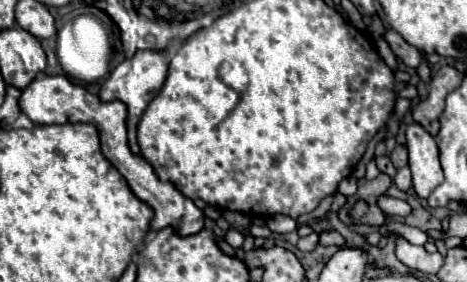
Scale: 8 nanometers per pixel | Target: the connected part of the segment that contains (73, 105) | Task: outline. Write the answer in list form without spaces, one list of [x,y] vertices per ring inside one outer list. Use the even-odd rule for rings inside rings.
[[[39,74],[23,92],[19,100],[21,112],[35,124],[67,124],[67,122],[89,122],[97,128],[99,138],[101,138],[101,152],[103,156],[125,176],[129,182],[129,188],[137,198],[147,202],[153,210],[155,216],[149,222],[149,230],[157,232],[163,228],[175,228],[175,234],[179,236],[193,236],[195,232],[201,232],[205,226],[205,214],[199,210],[187,196],[183,196],[171,182],[159,180],[155,176],[155,170],[143,156],[133,154],[129,148],[127,140],[127,106],[121,100],[113,102],[103,102],[99,96],[89,94],[83,86],[73,84],[67,76],[47,76]]]

